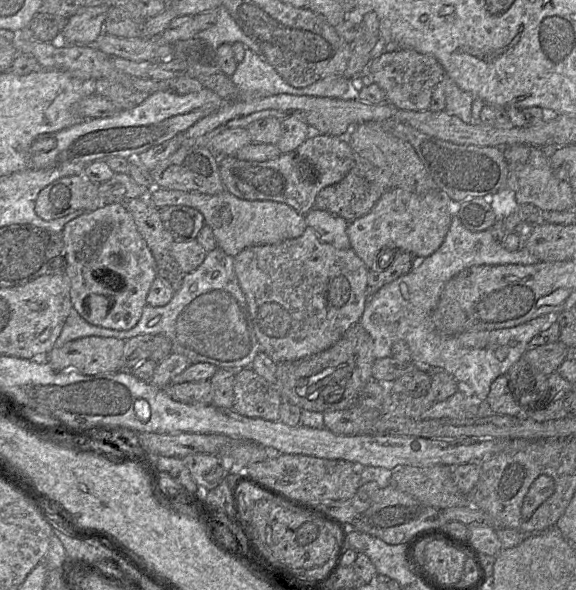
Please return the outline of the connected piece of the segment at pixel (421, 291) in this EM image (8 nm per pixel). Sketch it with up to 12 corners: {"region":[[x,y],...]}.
{"region":[[453,215],[440,247],[369,297],[375,358],[394,342],[485,401],[555,313],[445,335],[445,284],[477,265],[531,265]]}

